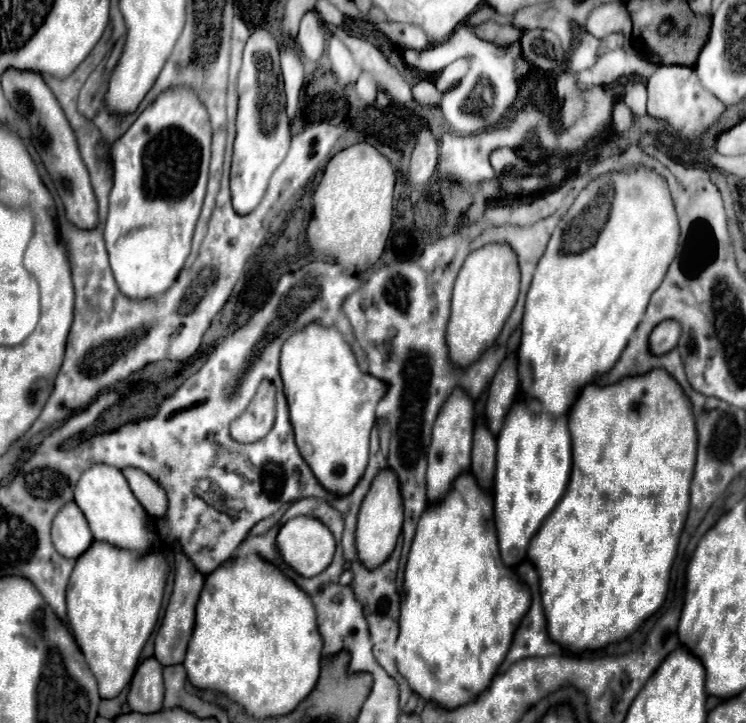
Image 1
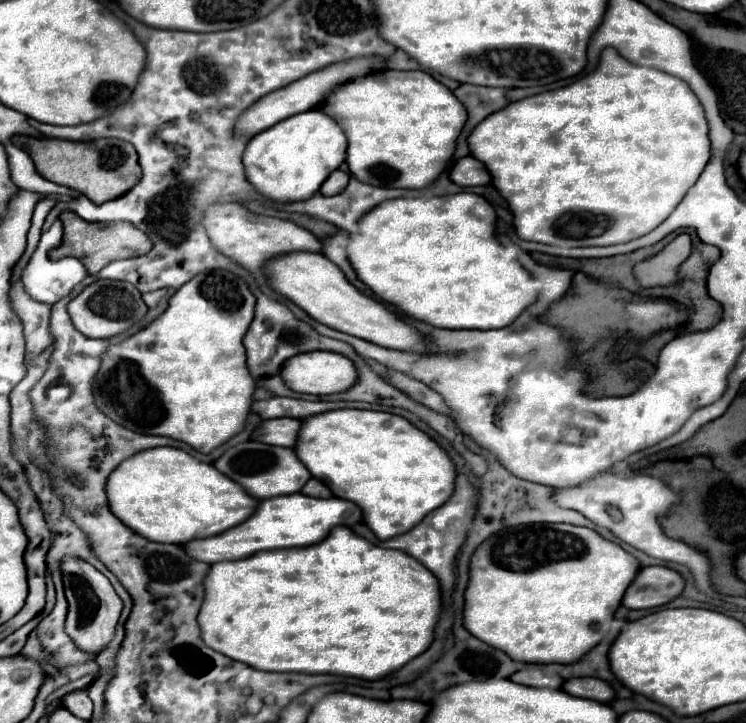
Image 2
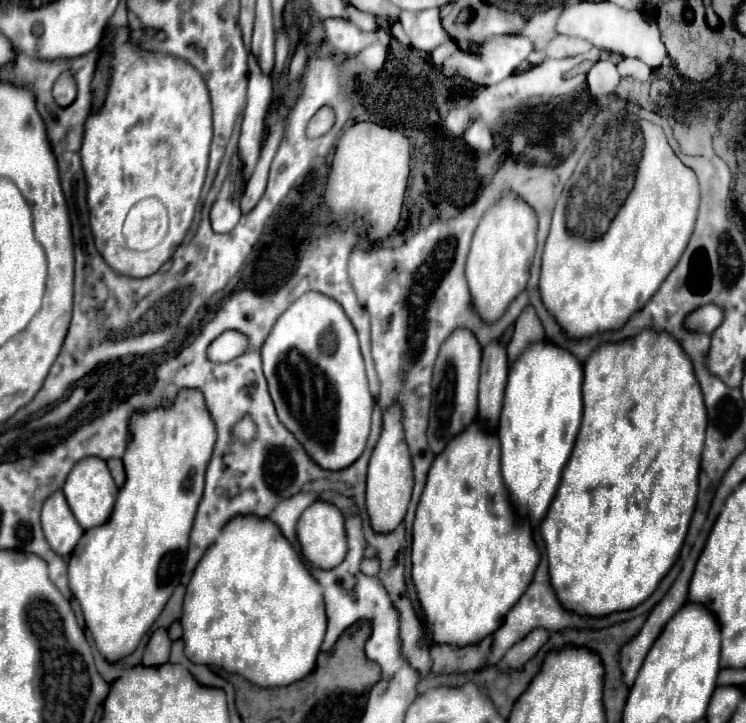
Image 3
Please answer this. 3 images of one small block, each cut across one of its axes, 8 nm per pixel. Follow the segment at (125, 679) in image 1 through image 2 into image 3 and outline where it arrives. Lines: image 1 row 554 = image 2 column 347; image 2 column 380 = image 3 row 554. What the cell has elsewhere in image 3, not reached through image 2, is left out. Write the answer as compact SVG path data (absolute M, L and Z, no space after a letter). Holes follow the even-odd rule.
M182 388L170 408L160 406L148 412L134 412L128 422L128 432L130 440L124 452L126 456L122 458L126 482L116 496L112 518L100 528L86 530L68 562L70 590L82 608L96 648L108 662L116 662L136 650L180 584L190 530L204 494L204 476L216 444L216 424L212 424L204 394L198 388Z

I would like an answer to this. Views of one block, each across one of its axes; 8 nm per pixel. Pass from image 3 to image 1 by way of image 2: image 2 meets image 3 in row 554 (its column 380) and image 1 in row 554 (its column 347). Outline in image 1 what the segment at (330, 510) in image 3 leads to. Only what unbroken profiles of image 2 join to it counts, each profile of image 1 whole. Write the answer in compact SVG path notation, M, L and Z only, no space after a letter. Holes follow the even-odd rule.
M300 516L300 518L288 520L280 528L280 532L276 536L276 548L282 556L282 560L292 570L296 570L300 576L316 576L316 572L324 572L324 568L328 568L328 564L332 562L336 542L334 542L332 532L322 522L318 522L316 518Z

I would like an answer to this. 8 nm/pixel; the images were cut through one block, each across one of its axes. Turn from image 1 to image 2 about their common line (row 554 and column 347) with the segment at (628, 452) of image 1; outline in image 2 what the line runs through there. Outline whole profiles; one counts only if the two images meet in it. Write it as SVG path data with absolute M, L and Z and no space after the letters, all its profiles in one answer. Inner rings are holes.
M334 528L322 544L312 544L310 548L288 548L278 552L258 552L254 556L242 558L242 560L230 560L230 562L218 562L210 566L210 572L206 574L206 596L198 614L198 624L202 632L204 644L214 648L216 652L222 652L224 656L244 662L258 670L268 672L304 672L304 674L342 674L342 676L356 676L364 680L380 680L404 664L408 664L412 658L420 656L434 640L434 626L440 616L440 586L432 572L428 572L418 560L412 556L400 552L400 550L386 550L380 546L370 544L366 538L356 536L350 528Z

